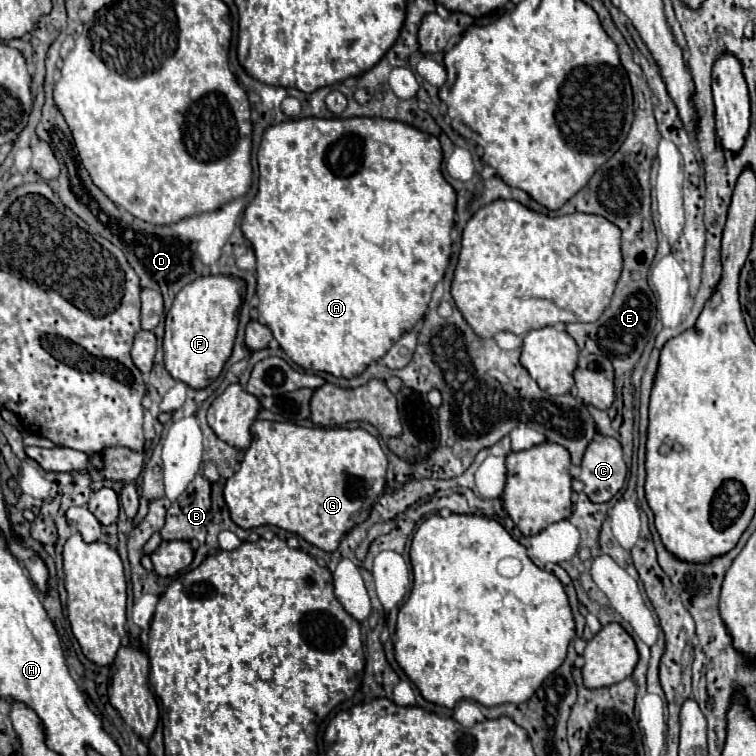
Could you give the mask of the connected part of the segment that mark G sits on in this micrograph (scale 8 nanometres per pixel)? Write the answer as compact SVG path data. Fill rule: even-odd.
M255 421L251 425L251 447L245 451L239 471L225 483L225 501L231 519L243 529L275 525L303 537L307 543L335 551L339 539L351 527L363 523L385 489L387 455L379 441L365 429L303 427L285 421Z

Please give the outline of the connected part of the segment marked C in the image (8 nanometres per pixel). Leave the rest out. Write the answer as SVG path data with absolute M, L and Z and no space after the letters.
M605 435L593 439L581 463L579 481L585 485L583 493L593 503L607 503L623 487L625 475L627 465L623 461L621 443Z

